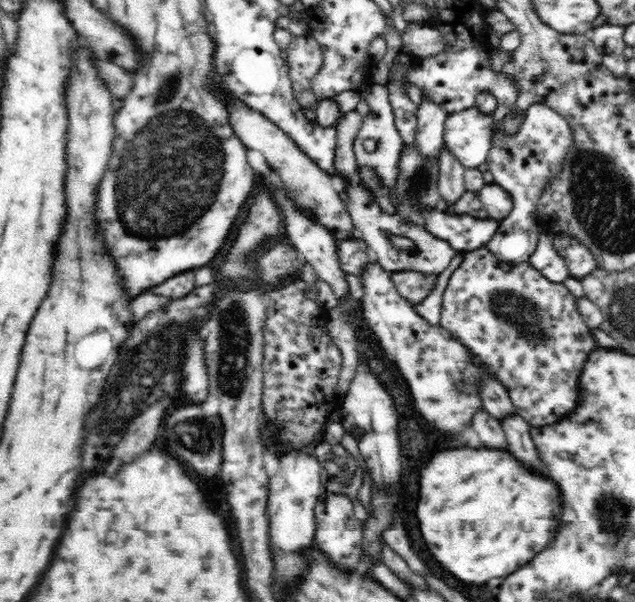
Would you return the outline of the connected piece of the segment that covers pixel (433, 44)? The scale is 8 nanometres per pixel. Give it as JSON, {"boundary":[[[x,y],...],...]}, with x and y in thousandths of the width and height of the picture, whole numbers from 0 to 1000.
{"boundary":[[[646,37],[633,56],[633,71],[633,85],[644,91],[674,95],[698,83],[691,51],[666,37]]]}

